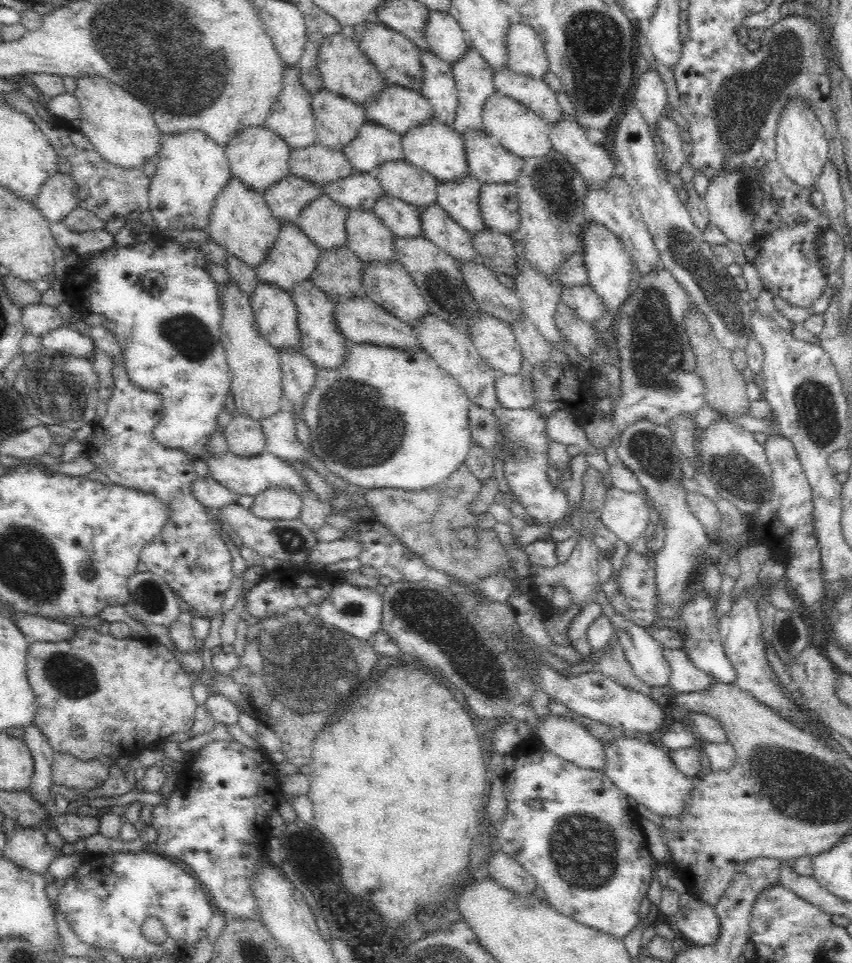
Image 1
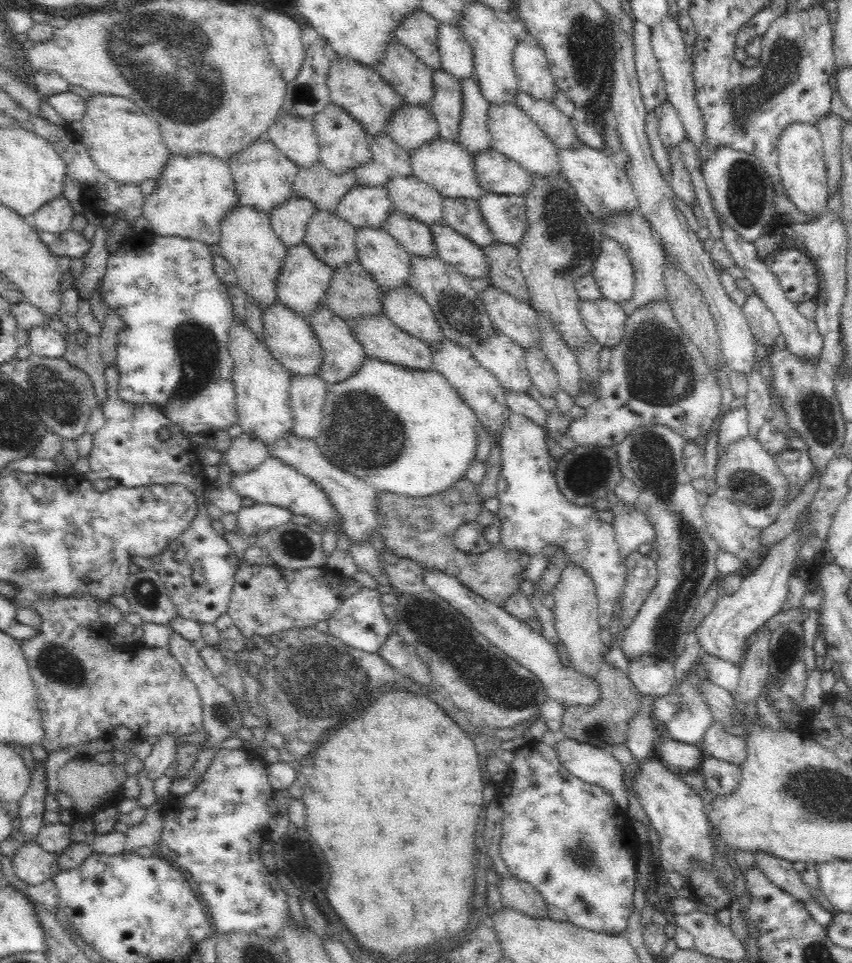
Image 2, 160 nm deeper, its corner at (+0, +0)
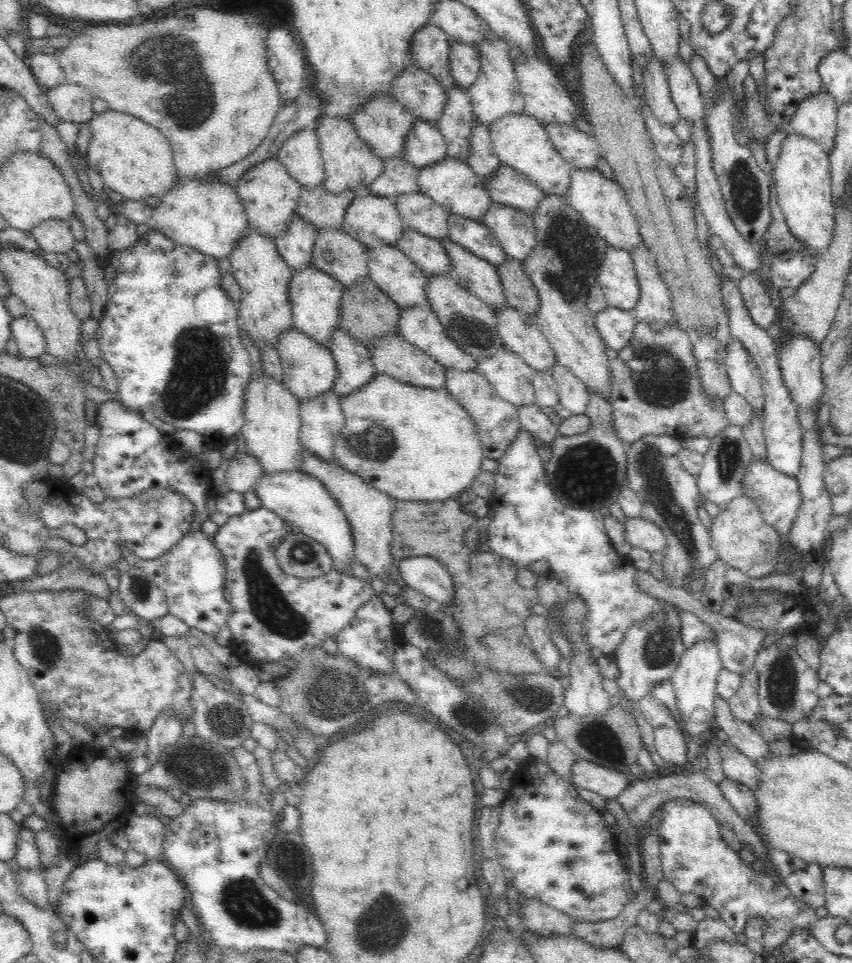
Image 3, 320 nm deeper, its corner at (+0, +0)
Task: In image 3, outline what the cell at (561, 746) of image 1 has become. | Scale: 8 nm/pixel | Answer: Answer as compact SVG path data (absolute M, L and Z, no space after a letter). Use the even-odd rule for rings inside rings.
M577 758L571 771L573 772L571 781L575 787L596 793L601 798L616 798L622 795L628 786L628 780L624 778L624 773L598 766L598 764L580 758Z

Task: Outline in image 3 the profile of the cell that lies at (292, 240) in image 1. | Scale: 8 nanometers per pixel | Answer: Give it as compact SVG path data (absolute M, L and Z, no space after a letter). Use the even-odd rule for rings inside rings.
M313 264L296 271L289 284L288 298L292 307L294 327L312 341L329 349L330 337L340 329L344 285L316 268Z

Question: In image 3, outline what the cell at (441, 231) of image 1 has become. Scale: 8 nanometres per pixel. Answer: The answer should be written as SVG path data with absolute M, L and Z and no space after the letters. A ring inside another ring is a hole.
M446 238L441 240L442 246L450 257L457 279L468 283L468 292L482 300L494 312L508 306L497 268L486 259L478 258L464 250L454 241Z

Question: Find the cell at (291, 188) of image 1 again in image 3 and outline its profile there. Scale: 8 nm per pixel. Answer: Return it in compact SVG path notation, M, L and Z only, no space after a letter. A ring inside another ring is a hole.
M294 215L288 223L287 231L276 238L276 250L284 259L284 263L290 267L292 274L312 265L312 251L316 235L316 229L312 228L312 224Z

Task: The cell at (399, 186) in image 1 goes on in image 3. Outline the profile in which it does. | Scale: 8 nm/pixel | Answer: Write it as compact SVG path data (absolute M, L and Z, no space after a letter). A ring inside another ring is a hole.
M418 191L396 197L396 206L406 229L441 242L449 236L449 211Z

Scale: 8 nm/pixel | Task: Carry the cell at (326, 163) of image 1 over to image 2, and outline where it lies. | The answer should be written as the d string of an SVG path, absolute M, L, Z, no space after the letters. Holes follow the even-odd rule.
M321 163L296 174L291 196L308 199L315 210L336 213L343 196L357 185L355 172L333 176Z

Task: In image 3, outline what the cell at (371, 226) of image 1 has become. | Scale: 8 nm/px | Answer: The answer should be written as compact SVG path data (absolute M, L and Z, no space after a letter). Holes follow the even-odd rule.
M382 245L365 248L368 255L369 277L380 290L387 294L395 304L404 308L424 308L430 306L427 297L427 277L397 246Z

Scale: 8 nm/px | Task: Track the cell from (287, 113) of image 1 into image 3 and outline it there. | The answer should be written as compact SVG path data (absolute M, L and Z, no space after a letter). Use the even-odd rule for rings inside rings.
M314 127L304 128L287 138L280 147L277 160L286 168L288 175L300 183L301 189L320 187L325 182L323 158Z

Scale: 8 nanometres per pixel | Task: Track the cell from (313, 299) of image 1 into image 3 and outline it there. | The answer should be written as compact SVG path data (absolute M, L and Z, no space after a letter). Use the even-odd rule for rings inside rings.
M341 329L332 333L329 349L338 369L333 391L339 397L359 391L377 373L369 348Z

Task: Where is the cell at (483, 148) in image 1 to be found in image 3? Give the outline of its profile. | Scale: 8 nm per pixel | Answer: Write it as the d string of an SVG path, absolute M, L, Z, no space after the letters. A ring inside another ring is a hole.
M501 166L485 188L493 203L514 207L532 218L546 196L538 185L508 166Z

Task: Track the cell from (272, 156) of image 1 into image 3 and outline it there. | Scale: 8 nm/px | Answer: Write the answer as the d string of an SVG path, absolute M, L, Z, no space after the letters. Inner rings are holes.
M276 159L264 160L256 164L250 172L246 172L235 185L249 222L249 226L264 237L276 238L287 231L288 223L292 220L301 193L300 183L293 180L286 168Z

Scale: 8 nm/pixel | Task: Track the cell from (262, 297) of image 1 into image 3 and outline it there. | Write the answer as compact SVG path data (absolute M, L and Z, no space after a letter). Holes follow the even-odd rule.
M294 327L291 331L284 331L279 336L277 351L284 371L282 383L299 403L314 400L318 395L333 390L338 369L330 349L312 341Z

